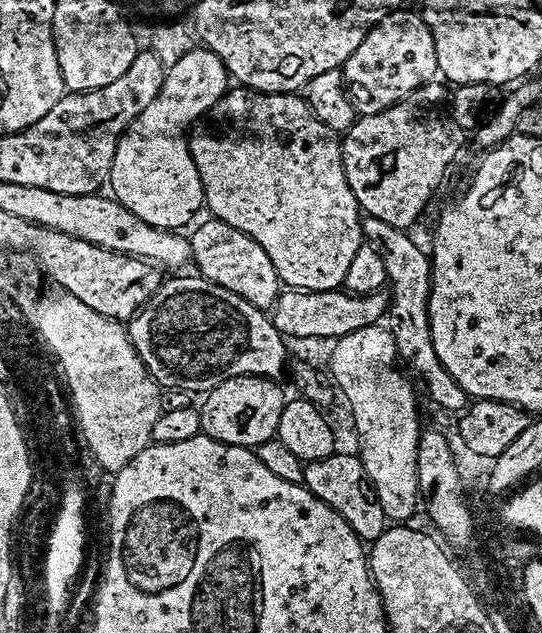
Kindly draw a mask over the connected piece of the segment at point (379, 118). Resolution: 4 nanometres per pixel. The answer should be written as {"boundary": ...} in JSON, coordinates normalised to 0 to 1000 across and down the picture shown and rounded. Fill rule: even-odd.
{"boundary":[[[804,131],[780,133],[745,158],[736,158],[712,174],[681,183],[659,182],[657,191],[633,210],[627,224],[638,288],[659,322],[677,340],[729,360],[758,362],[758,354],[780,338],[782,327],[795,319],[819,270],[832,262],[834,251],[849,234],[851,210],[843,204],[839,185],[834,183],[828,141],[819,141],[817,131]]]}

